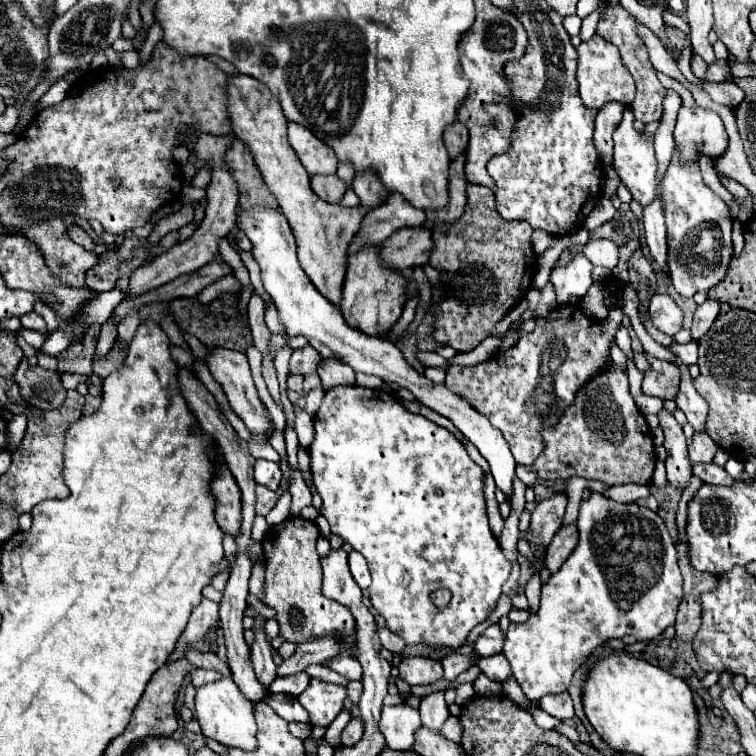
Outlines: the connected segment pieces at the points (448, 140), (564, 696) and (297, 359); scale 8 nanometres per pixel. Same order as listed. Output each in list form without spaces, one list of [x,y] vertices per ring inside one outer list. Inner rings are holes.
[[[460,122],[448,126],[444,132],[444,144],[446,144],[450,158],[456,160],[468,148],[468,128],[464,128],[464,124],[460,124]]]
[[[560,692],[560,694],[548,694],[540,698],[540,708],[548,714],[552,714],[558,720],[566,720],[574,716],[574,706],[572,706],[572,698],[568,692]]]
[[[312,346],[292,350],[288,374],[302,374],[304,376],[304,374],[310,374],[310,372],[316,372],[316,366],[320,364],[320,360],[322,360],[322,356]]]

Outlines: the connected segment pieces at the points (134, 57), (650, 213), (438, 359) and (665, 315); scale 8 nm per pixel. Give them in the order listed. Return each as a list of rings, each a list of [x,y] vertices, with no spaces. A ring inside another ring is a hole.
[[[136,50],[120,52],[119,58],[122,65],[128,69],[134,69],[138,66],[139,53]]]
[[[656,200],[648,208],[644,208],[644,236],[646,236],[646,244],[650,248],[650,254],[652,254],[654,262],[668,276],[666,226],[664,226],[664,216],[662,216],[660,200]]]
[[[418,352],[418,360],[420,360],[424,366],[436,366],[436,368],[446,368],[446,366],[448,366],[448,360],[442,358],[442,356],[436,354],[436,352]]]
[[[654,294],[650,300],[650,316],[658,330],[674,336],[682,328],[682,310],[668,294]]]

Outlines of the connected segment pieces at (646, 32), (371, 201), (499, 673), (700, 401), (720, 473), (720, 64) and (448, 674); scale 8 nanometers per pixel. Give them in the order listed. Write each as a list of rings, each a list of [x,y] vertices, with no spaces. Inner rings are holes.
[[[636,20],[636,30],[640,32],[640,36],[642,36],[642,40],[644,40],[644,44],[646,44],[648,52],[650,52],[650,62],[652,62],[652,66],[654,66],[658,72],[664,72],[666,76],[676,78],[678,82],[682,82],[682,84],[686,86],[686,84],[688,84],[686,78],[680,74],[676,62],[668,56],[668,52],[666,52],[664,46],[660,44],[660,40],[650,32],[650,28],[646,28],[644,24],[640,24],[640,22]]]
[[[370,170],[356,174],[356,178],[352,182],[352,190],[360,198],[360,206],[364,206],[368,210],[384,204],[384,200],[388,198],[388,192],[380,184],[378,176],[374,172],[370,172]]]
[[[496,654],[496,656],[488,656],[488,658],[480,658],[478,668],[490,678],[490,680],[498,680],[504,682],[512,676],[512,668],[506,660],[504,654]]]
[[[674,356],[674,364],[678,366],[682,378],[680,378],[680,390],[676,394],[676,404],[678,408],[686,414],[688,424],[696,432],[706,432],[706,414],[708,414],[708,404],[706,400],[696,392],[692,384],[692,376],[688,372],[686,364],[680,364],[680,358]]]
[[[698,462],[694,464],[694,476],[698,476],[702,482],[708,482],[708,484],[724,484],[724,486],[730,486],[734,480],[726,474],[724,468],[716,466],[714,462]]]
[[[727,59],[717,60],[714,64],[708,66],[705,74],[704,82],[723,82],[731,80],[729,61]]]
[[[454,654],[454,656],[446,656],[442,660],[442,668],[444,668],[444,678],[456,678],[460,672],[464,672],[468,666],[472,666],[470,658],[468,656],[460,656],[460,654]]]

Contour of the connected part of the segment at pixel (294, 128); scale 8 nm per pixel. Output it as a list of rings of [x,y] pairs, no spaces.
[[[288,122],[288,140],[310,176],[336,174],[338,166],[336,154],[322,140],[318,140],[308,128],[296,122]]]

